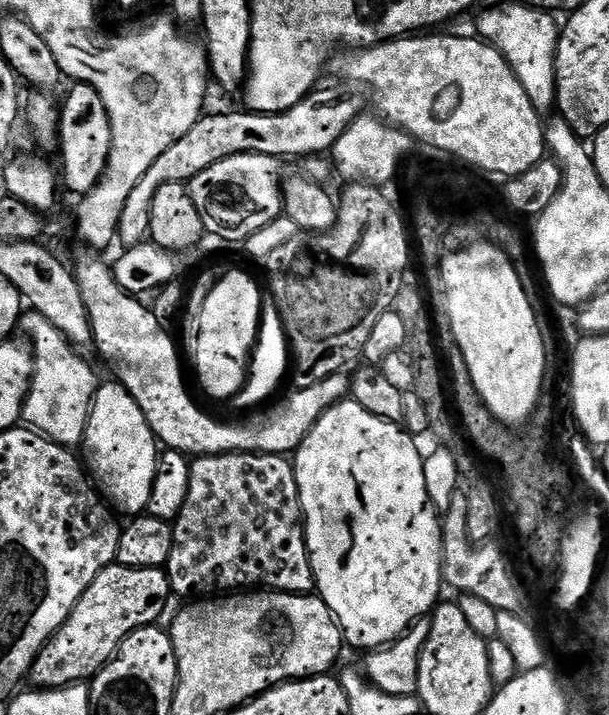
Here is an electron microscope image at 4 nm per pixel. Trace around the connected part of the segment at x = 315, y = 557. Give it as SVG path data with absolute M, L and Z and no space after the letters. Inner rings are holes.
M345 398L333 408L328 408L326 414L322 414L322 418L318 418L302 446L294 453L294 477L296 476L296 488L300 491L299 507L302 509L304 536L308 540L308 553L316 579L315 591L336 617L340 631L344 633L345 645L353 644L356 648L364 648L363 650L375 650L393 644L408 631L414 621L429 615L441 599L440 588L442 589L444 584L444 530L441 517L426 494L424 456L415 442L417 441L413 434L400 424L391 424L388 420L378 418L370 414L370 410L362 410L362 406L358 406L355 400Z

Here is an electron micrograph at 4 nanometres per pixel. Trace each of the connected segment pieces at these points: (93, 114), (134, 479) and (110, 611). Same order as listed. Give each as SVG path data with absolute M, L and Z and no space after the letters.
M79 82L71 85L64 104L60 108L60 130L58 133L58 149L60 160L68 168L81 168L84 173L77 178L76 184L80 190L87 190L96 185L108 167L110 146L112 145L112 127L106 106L94 90L94 86Z
M101 383L97 387L84 431L82 452L85 452L87 471L103 499L111 502L117 513L125 512L125 517L135 518L148 512L158 467L158 441L138 402L134 402L134 398L120 383L111 383Z
M112 565L104 568L94 578L94 582L83 592L82 598L74 606L70 618L55 632L44 649L36 655L32 668L28 671L27 679L33 680L35 687L40 690L49 688L68 688L71 684L91 681L115 657L120 643L134 630L155 625L158 614L162 614L162 606L170 593L168 575L161 568L130 568L124 565Z

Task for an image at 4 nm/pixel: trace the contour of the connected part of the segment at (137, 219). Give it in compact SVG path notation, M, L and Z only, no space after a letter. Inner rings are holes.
M332 88L309 91L302 102L290 106L285 112L220 112L217 116L205 114L187 134L182 134L174 146L169 146L161 156L138 178L138 186L130 190L126 206L122 206L122 218L118 240L125 249L145 243L150 236L150 214L154 206L154 194L167 184L191 182L202 170L210 170L214 162L222 158L234 158L234 154L266 154L277 158L284 156L304 156L316 158L327 153L336 140L351 126L358 116L356 104L344 100L336 104L336 92ZM124 243L124 244L123 244Z

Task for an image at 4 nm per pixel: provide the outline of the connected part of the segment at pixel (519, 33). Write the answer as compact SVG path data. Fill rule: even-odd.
M531 3L496 4L489 12L484 12L477 22L479 39L497 48L504 55L506 62L514 70L518 82L522 82L522 90L530 98L537 112L547 114L553 111L556 102L555 83L540 84L540 68L548 70L556 67L556 43L560 40L560 28L551 11L533 8Z

